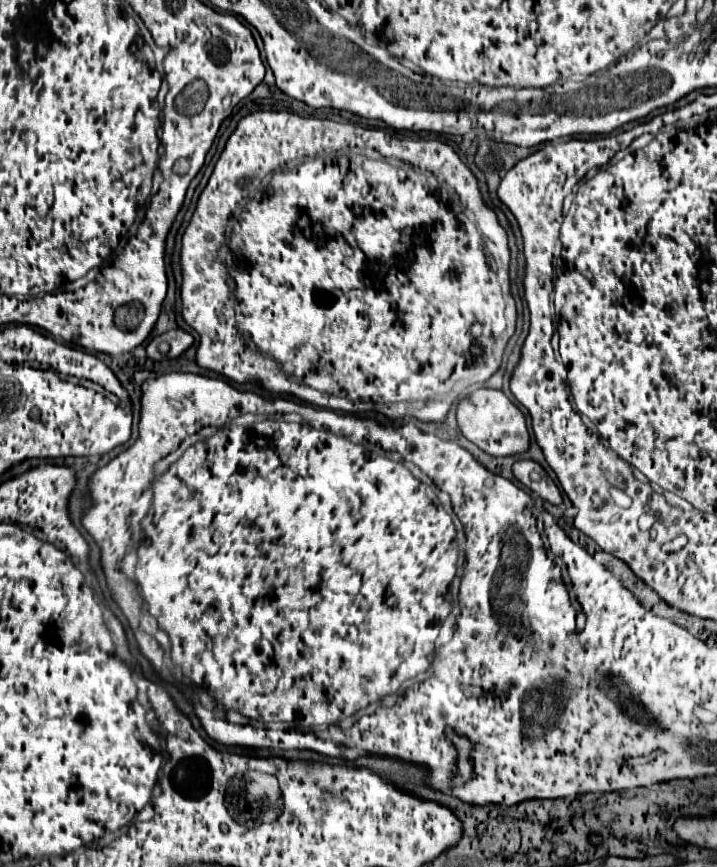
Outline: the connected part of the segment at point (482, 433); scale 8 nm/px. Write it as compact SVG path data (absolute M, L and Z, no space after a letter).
M478 389L468 399L460 401L458 405L458 425L466 439L476 443L484 453L492 457L510 457L522 455L530 449L530 435L526 427L526 419L522 411L508 401L502 391L494 389Z

